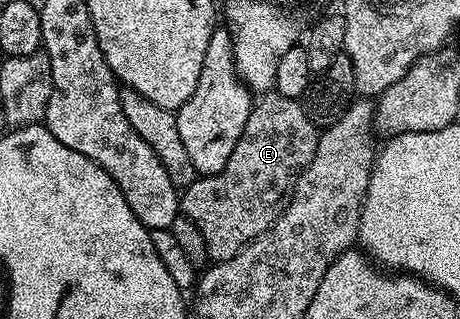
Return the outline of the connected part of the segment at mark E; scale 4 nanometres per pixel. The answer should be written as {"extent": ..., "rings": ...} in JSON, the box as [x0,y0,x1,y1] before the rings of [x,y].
{"extent":[180,91,319,262],"rings":[[[271,91],[251,104],[248,123],[224,171],[199,176],[180,193],[181,216],[200,227],[211,262],[232,259],[248,242],[270,229],[286,208],[295,180],[316,155],[319,132],[319,126],[308,119],[301,100]]]}

